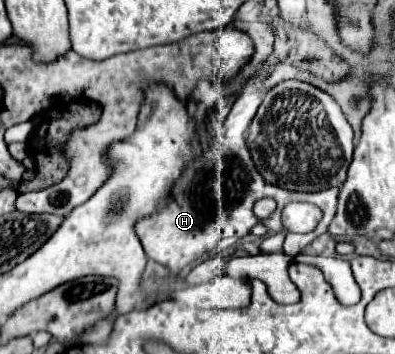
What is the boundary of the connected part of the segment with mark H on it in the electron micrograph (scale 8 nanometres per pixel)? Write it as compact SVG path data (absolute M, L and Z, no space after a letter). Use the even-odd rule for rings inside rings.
M266 65L258 77L254 77L246 83L246 87L242 89L242 95L232 105L228 119L214 133L214 137L216 137L214 143L184 169L180 181L176 183L174 191L172 191L168 205L164 209L160 209L156 215L152 215L148 219L140 219L136 223L136 233L142 241L142 247L148 255L148 259L154 259L154 261L166 265L172 271L170 277L176 277L190 261L212 251L216 247L216 243L220 241L220 237L244 237L258 223L264 223L268 233L280 233L282 231L280 213L286 203L292 201L313 203L324 213L322 221L316 225L314 231L286 233L284 251L290 257L296 257L318 235L326 233L330 221L336 215L339 187L318 192L284 191L280 187L272 187L272 185L264 183L264 179L260 179L260 173L256 171L256 167L252 163L250 151L246 147L246 133L248 133L246 129L248 129L248 123L252 121L252 117L256 115L258 105L262 103L262 95L266 91L262 81L272 71L274 71L274 65ZM232 177L238 177L238 179L232 179ZM263 197L272 197L278 203L278 207L268 219L260 221L253 213L253 206L256 200ZM222 209L226 209L226 211L222 211Z

